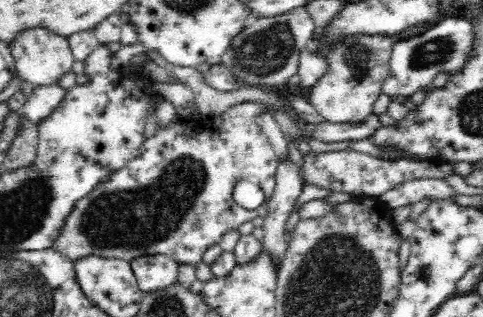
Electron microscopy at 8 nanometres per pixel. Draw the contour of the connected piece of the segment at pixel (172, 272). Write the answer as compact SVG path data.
M146 255L129 262L143 293L156 293L179 282L179 264L166 255Z

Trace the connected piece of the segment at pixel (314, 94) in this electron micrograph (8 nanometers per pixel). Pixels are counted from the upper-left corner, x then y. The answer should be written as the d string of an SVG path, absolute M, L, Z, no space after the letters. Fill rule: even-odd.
M391 35L358 36L346 40L340 48L322 56L330 64L326 73L306 95L318 116L331 123L360 125L374 115L374 102L382 93L382 83L389 75L392 47L397 39Z

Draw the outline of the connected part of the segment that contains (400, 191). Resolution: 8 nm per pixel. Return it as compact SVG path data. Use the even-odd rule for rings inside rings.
M443 179L409 180L381 194L378 200L388 209L394 210L412 206L420 200L448 199L455 194L455 189Z

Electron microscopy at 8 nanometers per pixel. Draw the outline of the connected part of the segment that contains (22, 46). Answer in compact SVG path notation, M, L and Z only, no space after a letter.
M42 27L22 32L9 47L11 48L18 76L26 82L32 82L36 87L56 85L62 77L72 72L74 62L76 62L69 47L68 38L52 33Z

